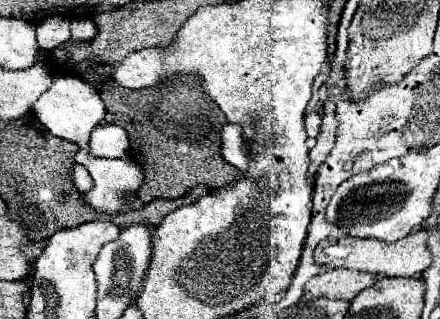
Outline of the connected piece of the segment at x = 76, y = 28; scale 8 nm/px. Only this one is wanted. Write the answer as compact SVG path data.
M92 19L72 21L72 39L74 41L90 41L94 35L96 35L96 25Z

